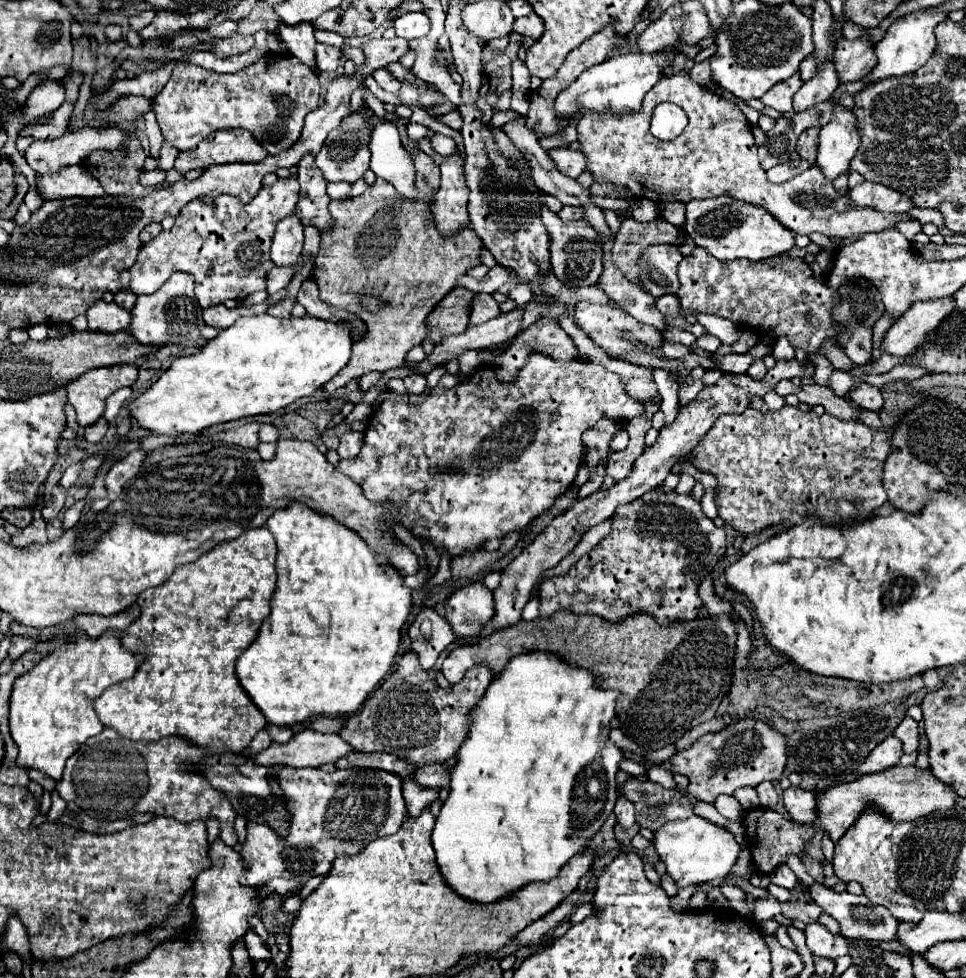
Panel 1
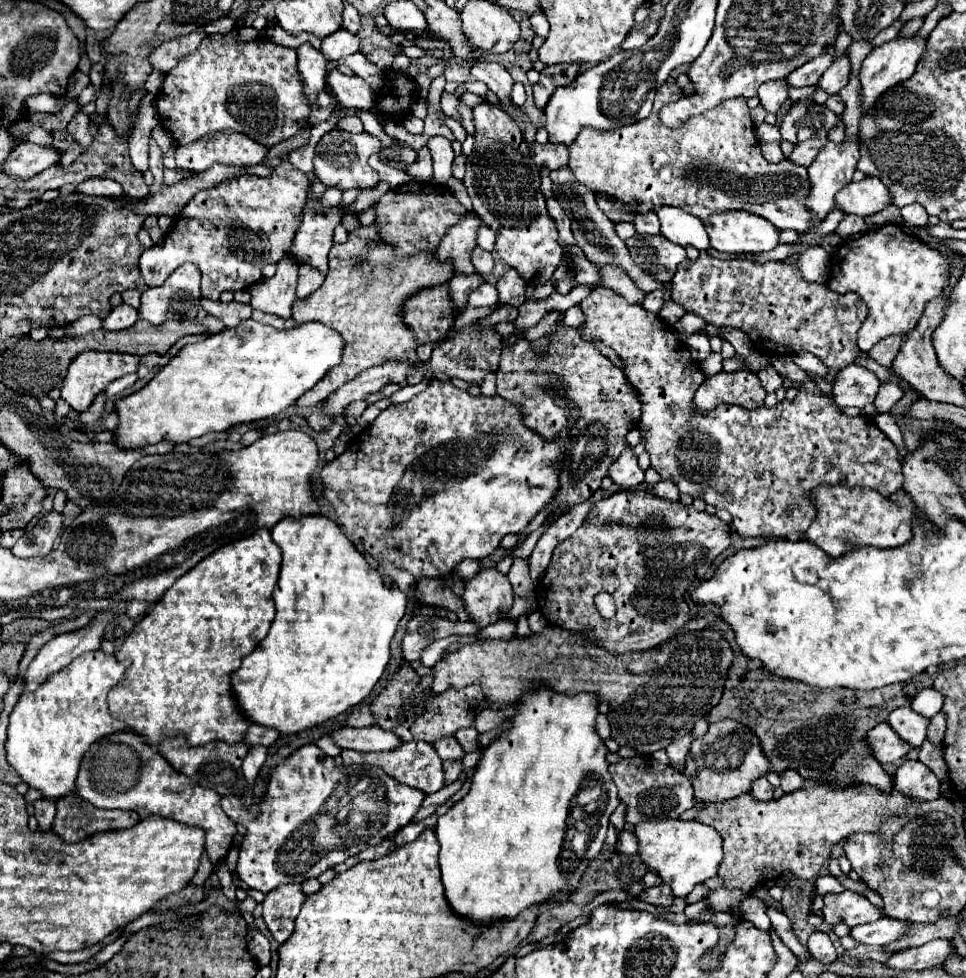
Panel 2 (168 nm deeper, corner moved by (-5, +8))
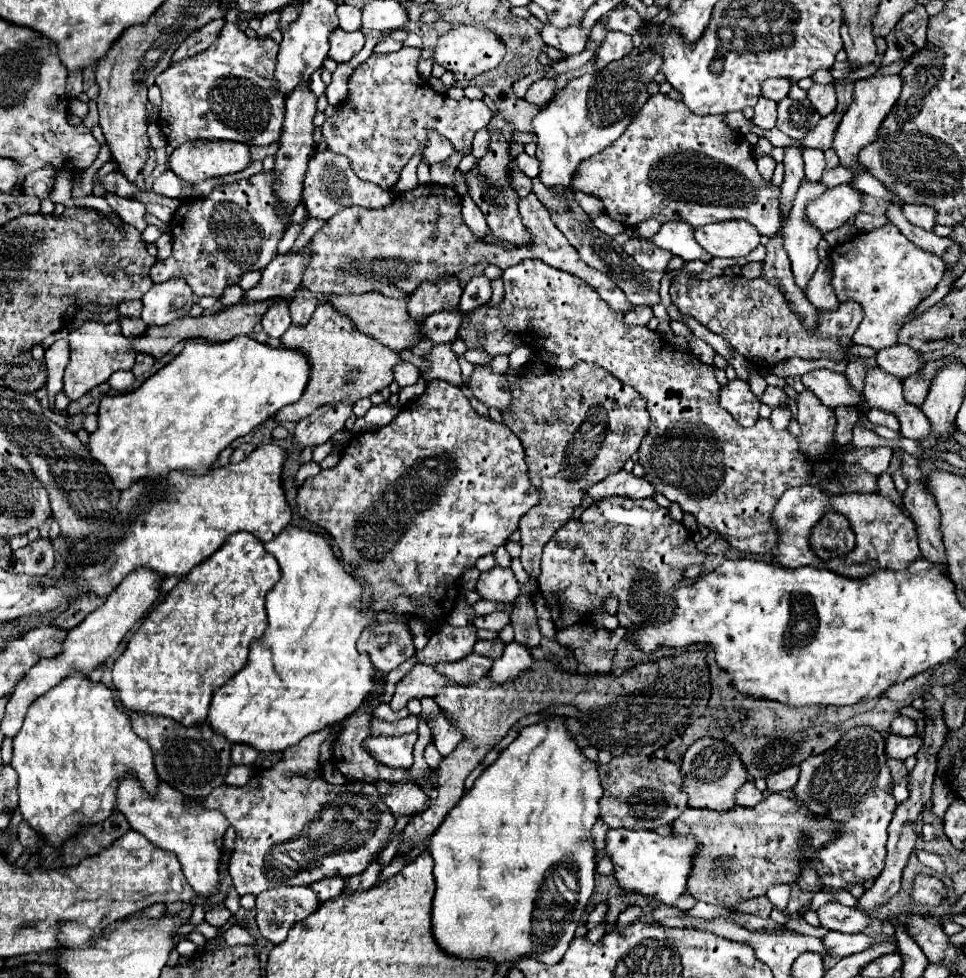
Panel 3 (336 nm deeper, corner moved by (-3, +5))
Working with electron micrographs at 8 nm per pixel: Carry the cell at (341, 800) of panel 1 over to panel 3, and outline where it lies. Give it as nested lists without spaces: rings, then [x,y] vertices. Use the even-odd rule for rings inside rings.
[[[327,728],[325,732],[315,732],[303,738],[299,744],[287,748],[277,764],[255,774],[245,786],[215,788],[215,792],[211,792],[207,798],[201,798],[203,806],[221,810],[229,824],[237,830],[229,874],[233,876],[233,886],[241,896],[257,896],[259,892],[277,886],[309,886],[331,876],[349,878],[361,874],[393,834],[397,818],[387,808],[387,804],[383,804],[383,798],[373,784],[369,784],[369,794],[363,794],[353,792],[349,784],[333,786],[323,778],[319,746],[323,740],[327,740],[329,734],[331,730]]]

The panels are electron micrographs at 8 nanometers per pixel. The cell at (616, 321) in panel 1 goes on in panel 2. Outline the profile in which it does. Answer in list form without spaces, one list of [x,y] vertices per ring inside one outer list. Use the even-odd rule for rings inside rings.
[[[601,285],[593,287],[579,307],[585,315],[585,323],[579,329],[581,339],[611,347],[621,357],[627,379],[641,395],[643,407],[639,431],[645,441],[651,467],[661,475],[661,479],[671,479],[679,493],[687,493],[693,499],[701,497],[707,505],[727,509],[733,515],[733,527],[741,537],[791,539],[805,533],[817,515],[807,497],[809,489],[815,485],[863,485],[879,491],[883,497],[901,489],[901,461],[897,459],[897,449],[891,439],[869,417],[849,417],[841,413],[837,403],[825,397],[813,379],[803,381],[797,387],[799,395],[795,401],[781,401],[773,409],[759,407],[747,411],[737,405],[717,405],[713,411],[701,413],[693,405],[691,387],[699,387],[705,373],[699,363],[693,361],[689,349],[683,347],[677,335],[665,327],[667,323],[659,315],[645,311],[641,305],[627,303],[619,293]]]

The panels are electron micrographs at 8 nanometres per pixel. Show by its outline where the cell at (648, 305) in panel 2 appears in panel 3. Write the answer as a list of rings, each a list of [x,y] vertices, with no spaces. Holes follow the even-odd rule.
[[[635,306],[625,314],[625,324],[639,326],[639,324],[647,324],[651,318],[653,318],[651,306]]]

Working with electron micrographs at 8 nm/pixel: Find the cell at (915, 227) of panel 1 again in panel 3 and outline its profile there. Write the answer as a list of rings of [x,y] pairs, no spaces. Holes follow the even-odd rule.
[[[901,206],[903,216],[913,224],[913,226],[921,226],[923,230],[933,230],[935,226],[935,210],[927,208],[927,206]]]

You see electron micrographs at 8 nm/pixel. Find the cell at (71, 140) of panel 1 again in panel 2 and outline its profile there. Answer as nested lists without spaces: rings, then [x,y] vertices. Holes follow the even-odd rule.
[[[21,143],[3,161],[3,173],[13,179],[31,179],[43,169],[57,165],[61,153],[53,147],[41,147],[35,143]]]

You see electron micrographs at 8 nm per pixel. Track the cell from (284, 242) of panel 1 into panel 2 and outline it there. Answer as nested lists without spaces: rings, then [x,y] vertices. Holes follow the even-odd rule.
[[[283,257],[277,263],[277,273],[269,279],[257,281],[257,285],[249,287],[251,293],[251,307],[259,309],[263,313],[277,315],[281,319],[291,317],[291,307],[295,297],[295,285],[297,285],[297,261],[293,257]]]

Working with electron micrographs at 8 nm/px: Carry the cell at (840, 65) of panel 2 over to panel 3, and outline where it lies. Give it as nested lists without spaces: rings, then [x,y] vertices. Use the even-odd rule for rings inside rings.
[[[831,82],[831,84],[813,84],[813,86],[807,90],[807,98],[809,98],[811,104],[815,106],[815,110],[821,112],[821,116],[827,116],[827,114],[833,112],[835,106],[837,106],[835,86],[837,86],[837,82]]]

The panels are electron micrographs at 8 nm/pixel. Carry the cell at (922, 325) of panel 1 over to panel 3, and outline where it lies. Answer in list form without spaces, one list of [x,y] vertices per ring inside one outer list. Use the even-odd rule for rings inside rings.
[[[869,356],[869,358],[855,358],[851,360],[851,364],[847,364],[847,378],[849,382],[857,388],[857,390],[863,390],[863,380],[867,376],[867,370],[869,368],[875,368],[877,366],[877,358],[875,356]]]

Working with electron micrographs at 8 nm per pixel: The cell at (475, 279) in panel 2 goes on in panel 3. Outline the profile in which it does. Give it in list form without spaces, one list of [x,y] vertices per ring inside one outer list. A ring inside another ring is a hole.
[[[459,306],[455,308],[443,308],[439,312],[433,312],[427,320],[425,320],[425,328],[423,334],[427,338],[431,338],[435,344],[443,344],[443,342],[451,342],[457,338],[461,320],[463,320],[463,310],[459,310]]]

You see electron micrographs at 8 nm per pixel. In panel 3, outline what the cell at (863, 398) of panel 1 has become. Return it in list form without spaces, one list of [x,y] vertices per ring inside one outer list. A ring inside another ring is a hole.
[[[813,370],[801,376],[801,382],[805,388],[813,390],[817,398],[829,406],[859,406],[861,404],[861,392],[851,388],[851,382],[845,374],[833,372],[833,370]]]

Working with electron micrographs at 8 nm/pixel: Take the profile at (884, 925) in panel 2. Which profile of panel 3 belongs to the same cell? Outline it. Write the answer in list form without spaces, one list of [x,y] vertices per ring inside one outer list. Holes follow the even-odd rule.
[[[829,932],[823,938],[823,944],[831,956],[851,956],[851,954],[867,950],[873,944],[873,936],[863,934],[863,932],[857,932],[857,934]]]

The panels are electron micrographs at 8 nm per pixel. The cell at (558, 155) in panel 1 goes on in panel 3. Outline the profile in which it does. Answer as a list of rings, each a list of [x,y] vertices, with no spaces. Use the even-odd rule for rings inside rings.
[[[521,152],[517,156],[517,166],[519,170],[523,170],[529,178],[537,178],[539,176],[539,158],[537,156],[529,156],[527,152]]]

